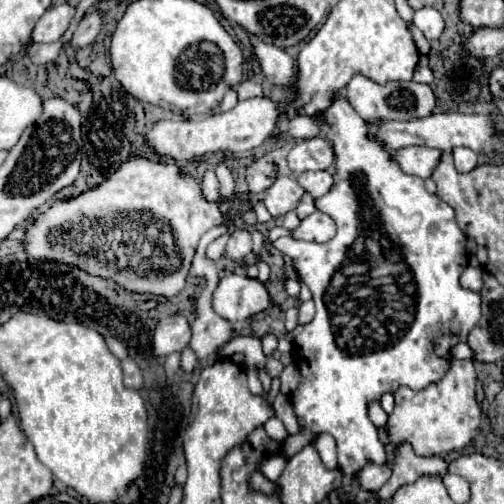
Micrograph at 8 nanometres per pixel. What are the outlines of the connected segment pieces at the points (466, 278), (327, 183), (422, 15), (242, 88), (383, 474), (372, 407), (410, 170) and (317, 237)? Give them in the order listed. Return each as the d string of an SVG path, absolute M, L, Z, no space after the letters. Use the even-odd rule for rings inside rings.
M468 265L460 277L460 285L470 291L480 291L482 289L482 269Z
M304 171L296 175L296 181L312 195L312 197L322 197L330 191L332 187L332 173L330 171Z
M424 7L414 13L414 25L426 35L426 39L438 39L444 31L444 19L434 7Z
M244 81L244 83L236 85L236 93L238 93L238 99L244 101L244 99L250 99L250 97L262 95L262 87L254 81Z
M368 463L364 469L360 469L358 481L360 481L360 487L368 491L380 491L380 487L390 479L390 475L392 475L392 469L388 465Z
M370 401L370 403L368 403L368 417L370 417L370 421L372 421L376 427L384 427L384 425L386 425L386 419L388 419L388 415L384 413L384 409L380 407L378 401Z
M404 147L400 149L396 155L396 163L404 169L404 173L408 175L416 175L420 179L428 179L436 165L440 163L442 151L440 149L432 149L432 147Z
M314 211L306 219L302 219L300 225L292 231L294 239L316 241L316 243L330 241L334 235L336 235L336 223L332 221L332 217L328 217L326 213L320 213L320 211Z

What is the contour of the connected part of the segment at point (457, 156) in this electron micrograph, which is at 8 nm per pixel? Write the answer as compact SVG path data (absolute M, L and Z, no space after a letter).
M456 147L452 151L452 155L454 155L454 165L456 165L456 169L460 173L472 171L476 167L476 163L478 163L478 153L468 149L468 147Z

